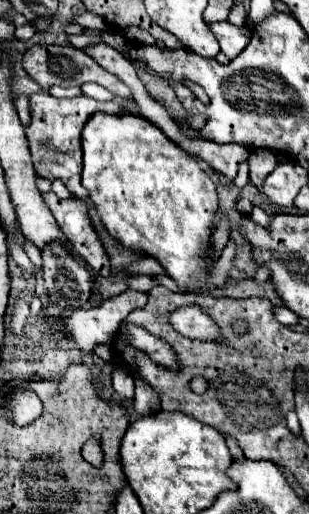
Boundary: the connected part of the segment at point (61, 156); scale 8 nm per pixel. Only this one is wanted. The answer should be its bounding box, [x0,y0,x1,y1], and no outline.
[26,91,124,197]

